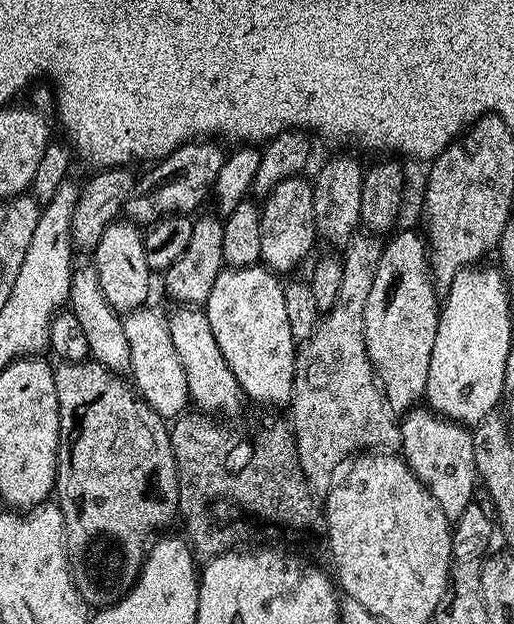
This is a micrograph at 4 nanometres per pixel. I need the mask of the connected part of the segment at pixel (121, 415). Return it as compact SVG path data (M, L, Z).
M87 360L87 361L85 361L85 362L68 362L68 361L63 361L63 362L62 362L62 363L61 363L61 365L59 365L59 366L58 366L58 367L57 367L57 369L55 369L55 372L54 372L54 379L55 379L55 380L56 380L56 400L57 400L57 401L58 401L58 411L59 411L59 412L60 412L60 440L59 440L59 441L58 441L58 481L57 481L57 483L56 483L56 504L57 504L57 505L58 505L58 506L59 506L59 508L61 508L61 510L62 510L62 523L63 523L63 524L64 524L64 528L65 528L65 529L66 529L66 555L67 555L67 556L68 556L68 564L69 564L69 565L70 565L70 575L71 575L71 576L72 576L72 580L73 580L73 581L74 581L74 586L75 586L75 587L76 587L76 588L77 588L77 590L78 590L78 595L79 595L79 596L80 596L80 597L82 597L82 599L84 599L84 600L85 600L85 602L86 602L86 604L87 604L87 607L90 607L90 608L101 608L101 607L103 607L103 606L111 606L111 604L112 604L112 603L114 603L114 602L118 602L118 601L119 601L119 600L120 600L120 599L121 599L121 598L122 598L122 597L123 597L123 596L125 596L125 594L127 594L127 592L128 592L128 591L129 591L129 590L131 590L131 589L132 589L132 587L134 587L134 584L135 584L135 582L137 582L137 581L138 581L138 575L139 575L139 574L141 574L141 572L142 572L142 563L143 563L143 562L145 562L145 561L146 561L146 556L147 556L147 553L148 553L148 541L147 541L147 542L146 542L146 537L148 537L148 536L149 536L149 534L154 534L154 533L155 533L155 534L154 534L154 535L157 535L157 534L158 534L158 533L159 533L159 532L162 532L162 531L158 531L158 532L157 532L157 530L162 530L162 529L164 529L164 528L165 528L165 526L170 526L170 525L172 525L172 524L173 524L173 522L176 522L176 519L177 519L177 518L178 518L178 517L179 517L179 512L178 512L178 469L177 469L177 468L176 468L176 460L175 460L175 459L174 459L174 453L173 453L173 452L172 452L172 434L171 434L171 431L170 431L170 430L169 430L169 429L168 429L168 422L167 422L167 419L164 419L164 418L162 418L162 417L161 417L161 416L159 416L159 415L158 415L158 413L156 413L156 412L155 412L155 410L153 410L153 408L151 408L151 406L149 406L149 404L147 404L147 403L146 403L146 401L144 401L144 400L143 400L143 399L142 399L142 395L141 395L141 394L139 394L139 393L138 393L138 391L137 391L137 389L135 389L135 387L134 387L134 386L133 386L133 385L131 385L131 383L130 383L130 382L129 382L129 381L127 381L127 383L126 383L126 382L125 382L125 380L124 380L124 379L122 379L122 378L125 378L125 377L123 377L123 375L122 375L122 374L121 374L121 373L118 373L118 372L115 372L115 371L112 371L112 370L109 370L109 369L108 369L108 367L107 367L107 366L102 366L102 365L101 365L101 364L100 364L100 363L98 363L98 362L95 362L95 361L93 361L93 360Z

